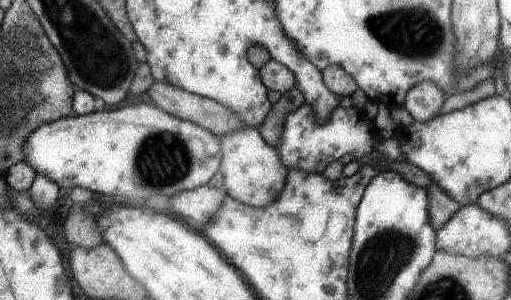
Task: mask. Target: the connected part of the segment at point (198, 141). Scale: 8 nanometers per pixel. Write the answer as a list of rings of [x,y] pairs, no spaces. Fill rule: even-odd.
[[[139,103],[119,109],[101,109],[85,115],[69,115],[43,123],[29,133],[23,143],[25,163],[61,188],[89,189],[100,200],[136,202],[157,195],[175,193],[206,184],[221,165],[221,141],[218,135],[187,120],[179,119],[160,107]]]

